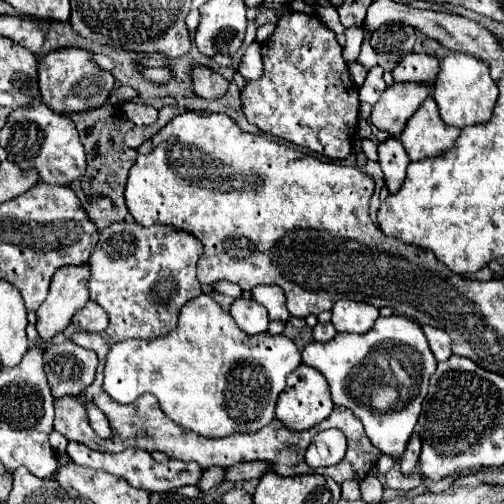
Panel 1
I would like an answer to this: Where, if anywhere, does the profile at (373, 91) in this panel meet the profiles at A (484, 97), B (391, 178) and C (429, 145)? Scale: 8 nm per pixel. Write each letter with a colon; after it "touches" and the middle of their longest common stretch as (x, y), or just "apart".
A: apart
B: apart
C: apart

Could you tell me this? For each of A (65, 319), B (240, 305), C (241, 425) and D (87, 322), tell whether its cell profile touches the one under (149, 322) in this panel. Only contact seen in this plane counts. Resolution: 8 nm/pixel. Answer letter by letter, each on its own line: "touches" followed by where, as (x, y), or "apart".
A: touches (87, 281)
B: apart
C: touches (163, 334)
D: touches (104, 312)

